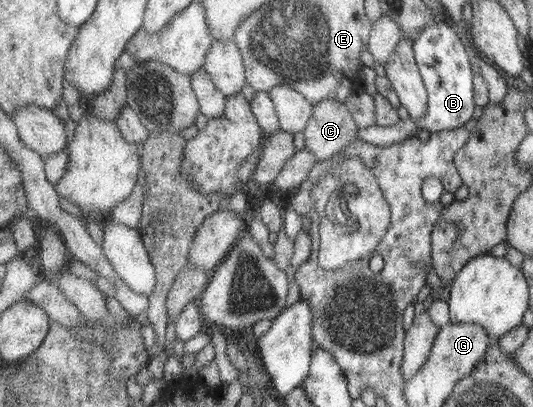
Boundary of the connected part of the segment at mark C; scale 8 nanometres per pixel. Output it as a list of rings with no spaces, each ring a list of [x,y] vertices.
[[[328,99],[314,105],[312,118],[303,130],[305,147],[319,161],[328,160],[358,140],[360,129],[346,103]]]

